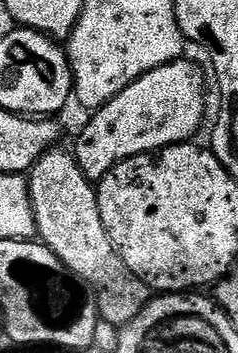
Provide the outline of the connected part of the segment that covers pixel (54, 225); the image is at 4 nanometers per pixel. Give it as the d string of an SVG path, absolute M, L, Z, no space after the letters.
M54 147L43 154L27 174L29 198L37 224L37 237L53 252L84 288L97 307L97 316L114 327L131 323L151 300L151 290L117 257L99 215L94 182L83 175L76 156Z

